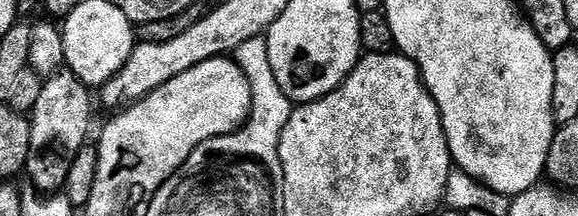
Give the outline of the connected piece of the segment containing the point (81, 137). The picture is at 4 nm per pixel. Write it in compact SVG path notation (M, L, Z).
M67 68L44 79L43 92L39 92L39 101L36 102L31 115L29 124L31 148L24 169L24 173L29 174L30 180L33 181L32 189L34 191L45 196L53 196L64 191L65 181L71 173L71 164L75 164L75 156L79 156L79 152L90 141L89 129L93 126L93 102L95 106L95 98L94 95L92 98L89 94L92 94L90 87L84 86L79 80L79 76L75 76Z

